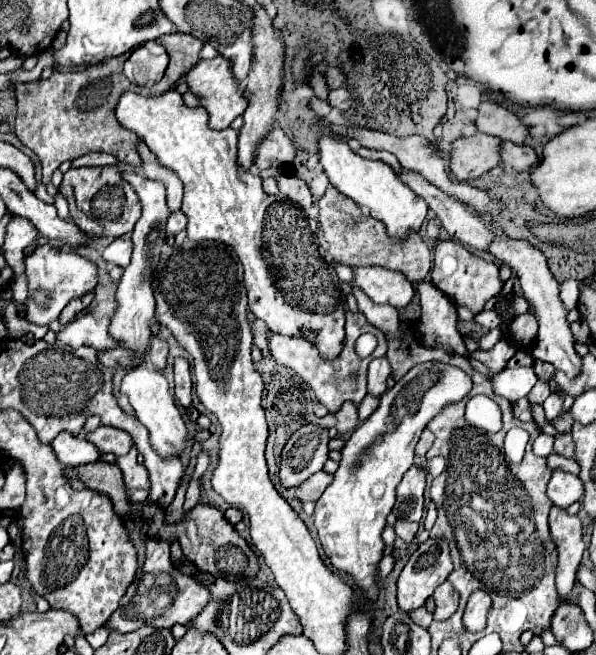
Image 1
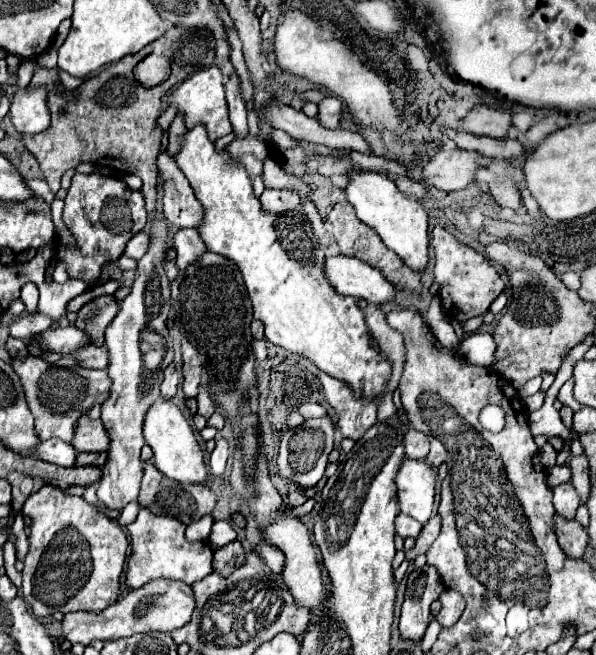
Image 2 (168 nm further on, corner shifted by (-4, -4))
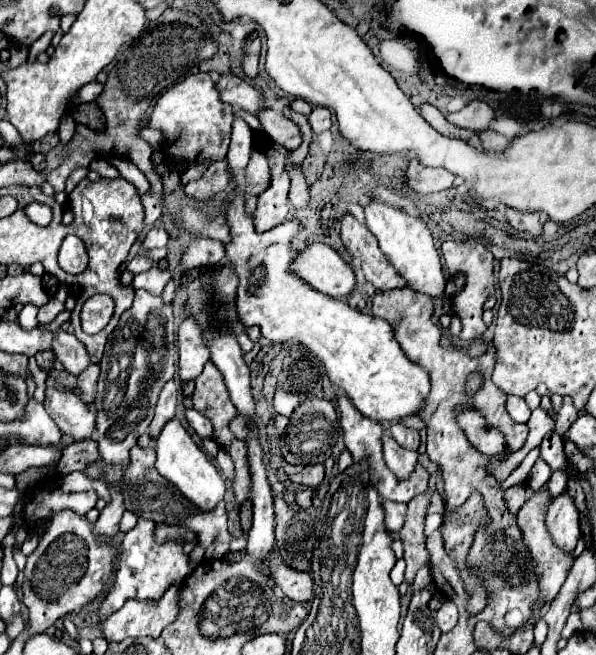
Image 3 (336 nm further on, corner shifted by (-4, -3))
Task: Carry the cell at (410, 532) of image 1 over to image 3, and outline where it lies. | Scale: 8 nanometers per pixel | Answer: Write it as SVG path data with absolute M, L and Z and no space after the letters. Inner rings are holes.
M384 501L382 509L384 509L384 525L386 525L386 529L398 533L400 527L404 525L406 505L404 503L396 503L396 501Z

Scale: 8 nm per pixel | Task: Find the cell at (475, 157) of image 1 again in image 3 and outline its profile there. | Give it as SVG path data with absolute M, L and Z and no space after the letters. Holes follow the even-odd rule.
M416 159L408 161L406 169L406 185L414 189L416 193L428 195L428 193L438 193L444 189L450 189L454 185L454 175L446 169L440 167L424 167Z

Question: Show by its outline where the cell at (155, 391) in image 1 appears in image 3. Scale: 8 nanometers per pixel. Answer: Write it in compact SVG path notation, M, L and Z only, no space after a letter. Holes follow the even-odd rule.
M172 419L170 423L166 423L162 433L158 435L156 453L158 453L156 469L160 471L160 475L164 475L168 481L172 481L172 485L176 485L180 489L180 493L192 505L196 505L202 513L212 511L224 499L224 491L226 491L224 479L220 479L216 467L196 447L196 443L192 441L190 433L182 427L182 423L178 419Z

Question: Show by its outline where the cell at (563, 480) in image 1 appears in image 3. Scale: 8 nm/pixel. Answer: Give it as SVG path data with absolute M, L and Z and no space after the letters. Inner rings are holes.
M568 493L558 495L546 513L546 525L548 533L556 547L560 547L564 553L572 555L578 537L580 537L580 525L578 525L578 509Z

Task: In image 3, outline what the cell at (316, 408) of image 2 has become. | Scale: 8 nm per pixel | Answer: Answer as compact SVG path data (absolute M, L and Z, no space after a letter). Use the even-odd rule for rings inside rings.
M280 387L274 391L274 409L276 409L276 413L278 413L278 415L290 417L290 415L292 415L292 411L296 409L296 405L298 405L300 401L302 401L302 399L300 399L298 395L288 393L288 391L280 389Z

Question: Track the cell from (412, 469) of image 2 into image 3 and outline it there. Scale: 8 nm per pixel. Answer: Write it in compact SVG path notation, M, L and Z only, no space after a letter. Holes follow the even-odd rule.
M388 431L382 433L382 447L384 447L384 461L390 467L390 471L400 479L408 477L418 463L418 453L400 447L392 437L388 437Z

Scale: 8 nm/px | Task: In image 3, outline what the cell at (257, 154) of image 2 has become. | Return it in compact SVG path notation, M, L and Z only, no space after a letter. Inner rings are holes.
M216 161L214 165L210 165L204 175L196 181L190 181L184 187L184 193L190 195L194 201L210 201L216 193L224 191L230 183L228 177L228 169L226 169L226 161Z

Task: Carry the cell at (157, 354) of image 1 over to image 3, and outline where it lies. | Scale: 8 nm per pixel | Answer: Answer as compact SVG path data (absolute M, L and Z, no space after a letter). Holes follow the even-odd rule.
M168 381L160 391L160 399L158 399L156 409L154 409L154 419L148 427L152 441L160 435L162 427L174 417L174 409L176 409L176 383Z

